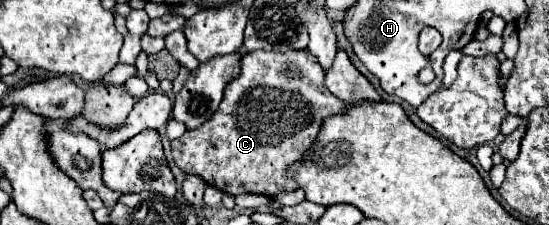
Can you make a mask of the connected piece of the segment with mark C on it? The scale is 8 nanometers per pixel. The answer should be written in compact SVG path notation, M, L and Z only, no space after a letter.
M307 49L303 51L251 51L241 57L241 73L225 87L225 97L211 117L211 121L203 123L195 131L185 131L183 137L171 143L173 161L185 173L193 173L205 179L207 185L217 187L229 195L241 193L263 193L277 195L281 191L297 189L295 181L287 179L285 169L303 157L303 151L313 143L317 131L321 127L323 117L343 113L347 105L331 95L331 91L323 83L325 71L319 67L315 55Z

